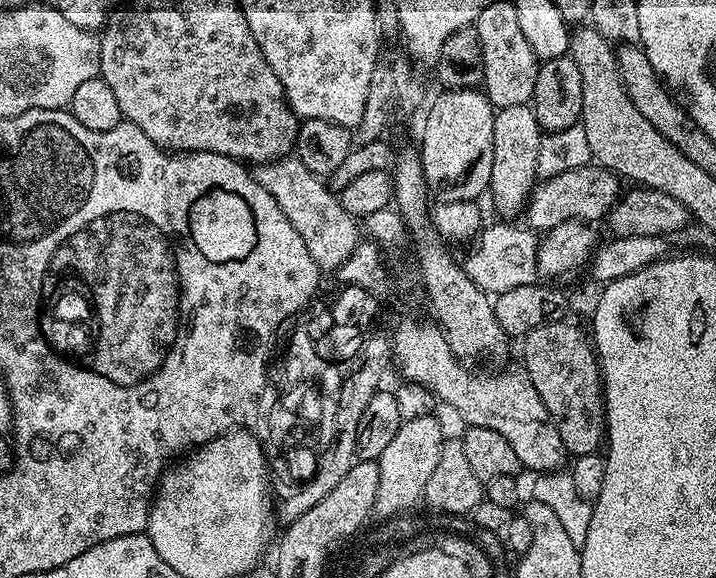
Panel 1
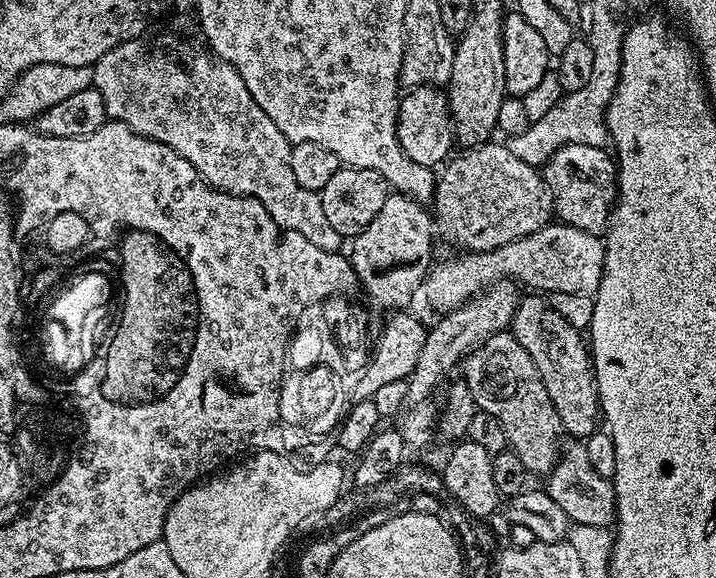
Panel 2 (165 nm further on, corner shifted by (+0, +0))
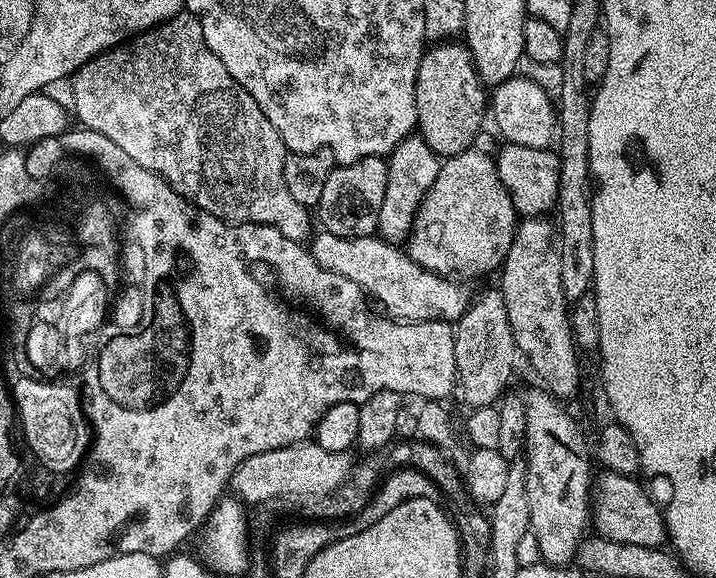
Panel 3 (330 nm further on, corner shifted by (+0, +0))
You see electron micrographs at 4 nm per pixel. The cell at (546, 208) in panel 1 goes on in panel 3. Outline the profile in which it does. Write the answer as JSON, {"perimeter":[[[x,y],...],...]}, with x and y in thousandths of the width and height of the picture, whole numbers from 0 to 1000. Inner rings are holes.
{"perimeter":[[[655,260],[627,270],[616,282],[606,322],[589,343],[575,405],[567,417],[570,445],[595,467],[631,474],[635,464],[648,471],[687,471],[703,458],[709,445],[715,413],[723,393],[721,360],[712,349],[712,336],[693,299],[693,279],[669,260]]]}

